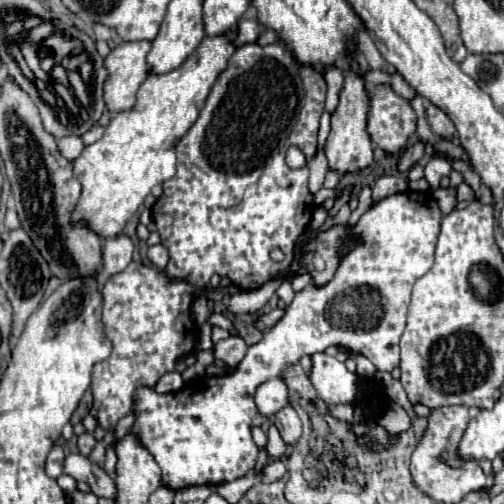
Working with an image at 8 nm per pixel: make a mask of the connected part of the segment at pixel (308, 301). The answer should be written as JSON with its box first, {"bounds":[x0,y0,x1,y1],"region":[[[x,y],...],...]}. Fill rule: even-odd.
{"bounds":[131,191,441,491],"region":[[[405,191],[391,195],[379,203],[375,203],[355,225],[355,233],[363,237],[343,259],[333,277],[323,287],[315,287],[313,283],[299,291],[289,305],[287,313],[263,333],[259,343],[253,343],[245,355],[245,359],[235,367],[233,373],[223,377],[199,377],[185,383],[175,393],[157,393],[151,387],[139,387],[133,395],[131,413],[135,415],[135,423],[131,433],[137,435],[139,443],[155,457],[161,467],[161,483],[173,491],[193,487],[193,485],[219,485],[233,479],[243,477],[249,469],[255,467],[257,461],[257,445],[251,437],[251,421],[259,413],[253,401],[255,389],[267,379],[281,377],[291,365],[297,365],[303,355],[315,355],[325,351],[329,345],[347,347],[351,353],[365,355],[379,371],[393,371],[399,365],[399,339],[405,331],[407,307],[411,297],[413,283],[423,277],[433,267],[433,255],[437,245],[437,235],[441,227],[441,211],[431,193]],[[361,287],[371,287],[379,293],[381,305],[373,311],[371,305],[365,305],[361,299]]]}

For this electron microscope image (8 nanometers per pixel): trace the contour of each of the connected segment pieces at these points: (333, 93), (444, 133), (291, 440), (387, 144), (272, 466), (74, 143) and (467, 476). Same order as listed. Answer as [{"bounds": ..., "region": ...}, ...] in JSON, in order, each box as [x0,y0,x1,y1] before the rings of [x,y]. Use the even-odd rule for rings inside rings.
[{"bounds":[323,67,343,113],"region":[[[329,67],[323,77],[327,81],[327,103],[325,103],[325,111],[333,113],[337,109],[337,103],[339,103],[339,89],[343,85],[343,71],[337,69],[337,67]]]},{"bounds":[427,105,455,139],"region":[[[435,105],[427,107],[427,121],[435,135],[439,135],[443,139],[451,139],[455,135],[455,125],[439,107],[435,107]]]},{"bounds":[275,405,301,445],"region":[[[291,405],[283,407],[277,415],[275,415],[275,427],[279,429],[285,445],[295,445],[301,437],[301,419],[295,413],[295,409]]]},{"bounds":[367,85,417,155],"region":[[[375,85],[369,91],[367,133],[377,147],[381,147],[387,155],[399,155],[407,147],[407,141],[415,135],[415,129],[417,129],[417,113],[407,99],[397,95],[389,85]]]},{"bounds":[263,459,287,483],"region":[[[275,459],[273,463],[269,463],[269,465],[263,469],[263,481],[265,481],[265,483],[273,483],[273,481],[281,479],[285,473],[287,473],[285,465],[283,465],[279,459]]]},{"bounds":[57,137,83,161],"region":[[[61,137],[61,139],[57,139],[57,147],[65,159],[73,161],[81,155],[83,141],[81,141],[81,137]]]},{"bounds":[411,405,487,503],"region":[[[461,405],[451,407],[437,407],[429,417],[427,433],[423,435],[421,443],[413,451],[411,457],[411,479],[413,483],[433,501],[441,503],[459,503],[467,493],[487,489],[487,477],[481,471],[479,463],[463,461],[457,455],[459,439],[469,423],[469,409]]]}]

